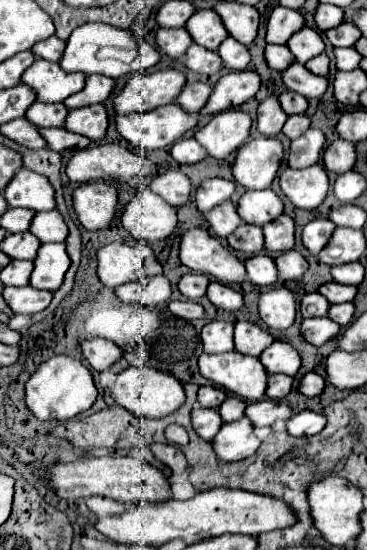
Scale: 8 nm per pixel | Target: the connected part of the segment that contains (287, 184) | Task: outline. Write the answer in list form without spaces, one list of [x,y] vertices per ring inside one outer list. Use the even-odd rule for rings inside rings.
[[[318,163],[306,169],[286,167],[280,175],[280,189],[294,207],[314,211],[328,195],[326,169]]]

